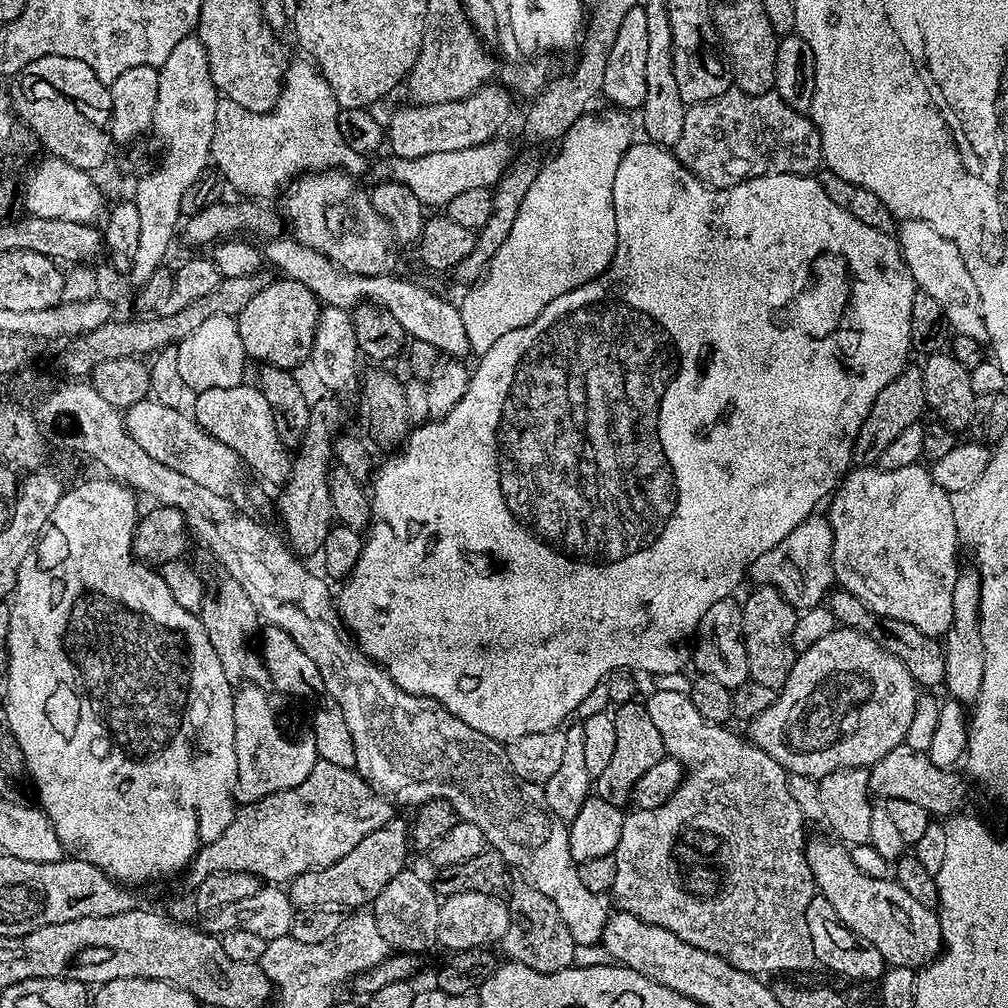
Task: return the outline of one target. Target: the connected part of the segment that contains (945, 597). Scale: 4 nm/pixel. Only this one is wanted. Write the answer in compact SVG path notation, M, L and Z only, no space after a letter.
M917 462L910 466L898 466L898 470L886 470L876 466L856 466L837 484L836 491L832 493L826 504L826 509L828 508L826 519L832 531L832 569L836 575L835 583L843 591L857 596L877 616L898 618L898 622L910 622L910 626L922 630L922 634L943 638L947 636L954 622L954 582L958 571L958 563L956 564L958 537L952 509L952 496L946 490L942 490L938 482L934 482L931 471L925 465L923 468L922 465L923 463Z

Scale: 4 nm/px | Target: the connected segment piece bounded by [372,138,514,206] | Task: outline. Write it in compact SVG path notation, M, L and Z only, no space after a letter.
M493 138L478 146L470 146L461 152L443 152L442 154L426 154L422 158L402 158L389 155L388 160L380 160L372 168L373 181L391 182L406 186L414 198L418 198L425 206L440 204L446 206L450 198L462 194L465 190L496 187L496 183L504 177L504 171L514 159L514 151L504 138Z

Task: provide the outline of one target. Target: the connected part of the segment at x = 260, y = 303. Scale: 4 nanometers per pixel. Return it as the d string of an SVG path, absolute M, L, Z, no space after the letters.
M285 278L277 279L269 282L266 290L262 290L262 294L254 294L254 299L241 310L235 321L238 334L242 334L245 357L252 359L253 356L254 359L260 360L261 365L272 364L275 368L296 370L303 360L305 363L312 355L322 304L302 283Z

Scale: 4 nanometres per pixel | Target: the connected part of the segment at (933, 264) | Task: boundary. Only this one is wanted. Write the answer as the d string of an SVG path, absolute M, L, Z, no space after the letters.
M900 220L898 239L902 258L914 278L917 289L930 294L930 298L938 301L938 306L942 306L944 311L944 318L949 329L957 336L974 338L974 342L987 345L988 331L986 330L986 318L982 318L982 298L978 298L978 286L974 286L974 278L970 278L970 270L966 270L966 262L962 262L962 254L958 254L958 246L954 246L954 242L942 238L942 234L938 234L938 230L934 230L934 226L921 220Z

